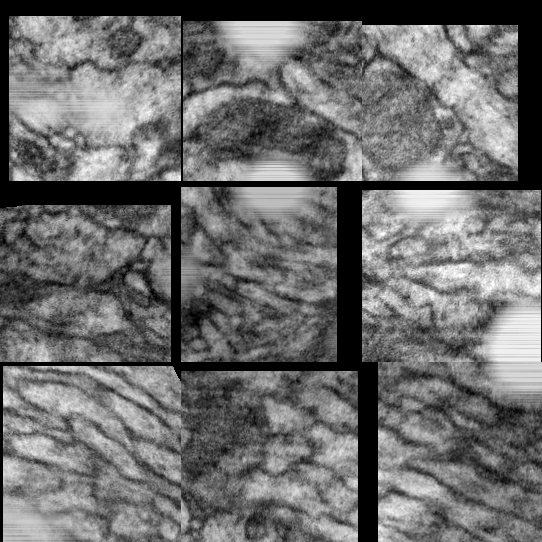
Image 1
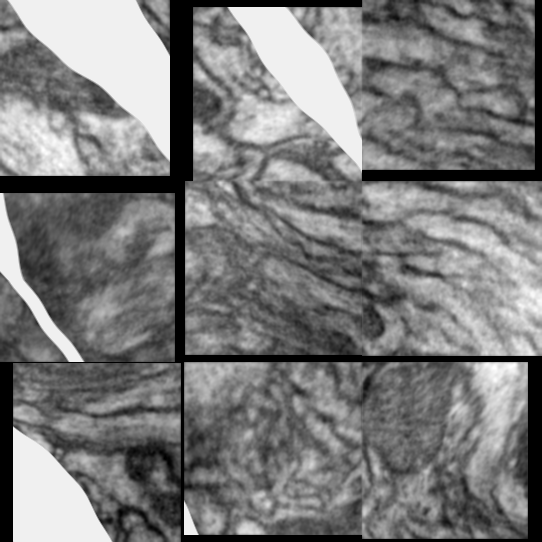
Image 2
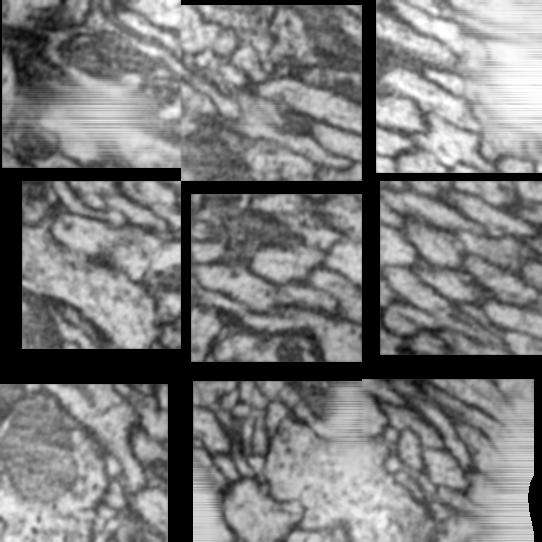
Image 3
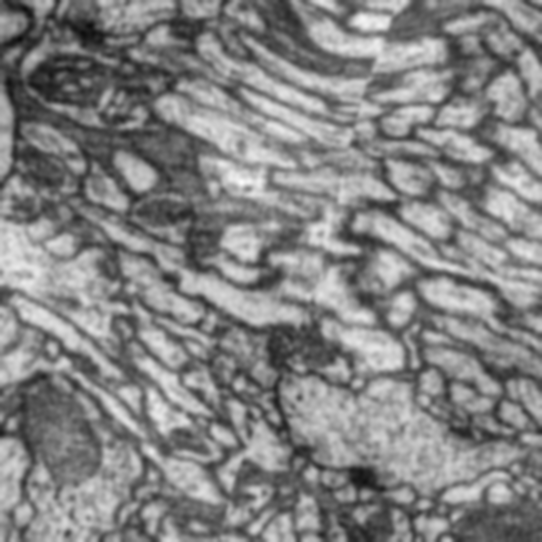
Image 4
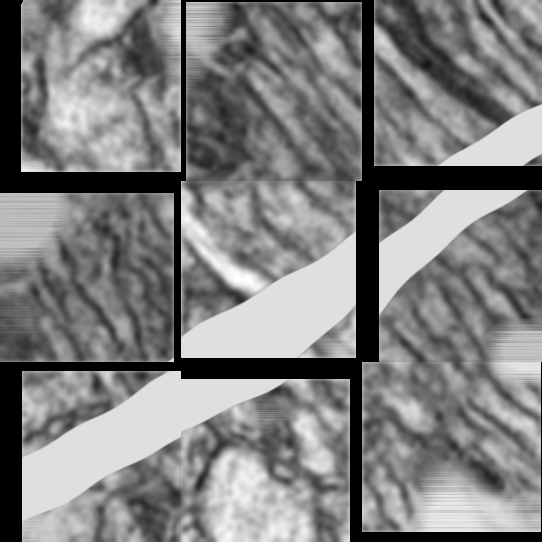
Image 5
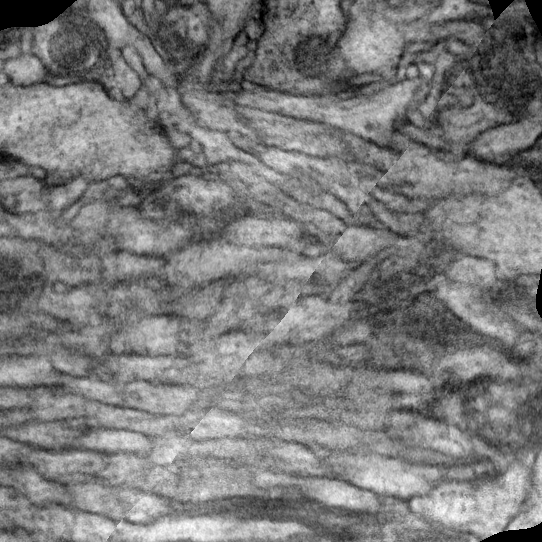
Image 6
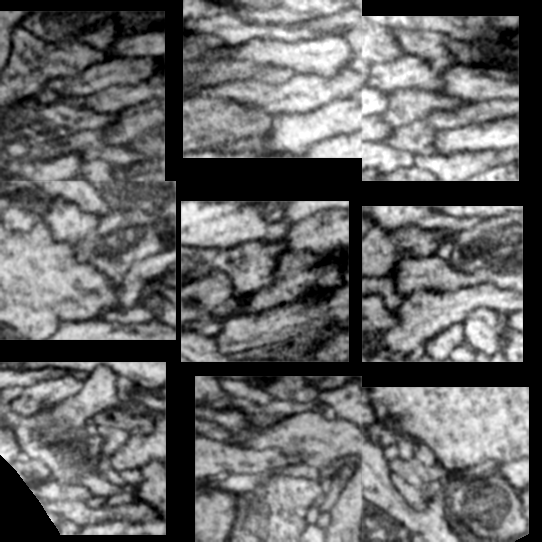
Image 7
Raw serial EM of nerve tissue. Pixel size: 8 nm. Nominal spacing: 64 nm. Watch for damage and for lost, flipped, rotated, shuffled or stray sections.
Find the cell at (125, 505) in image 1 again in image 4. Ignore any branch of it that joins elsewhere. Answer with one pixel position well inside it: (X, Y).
(508, 95)

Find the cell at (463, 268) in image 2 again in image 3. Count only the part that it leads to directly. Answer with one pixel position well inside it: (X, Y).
(403, 319)

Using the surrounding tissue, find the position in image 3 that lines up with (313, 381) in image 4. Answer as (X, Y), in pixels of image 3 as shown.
(310, 435)

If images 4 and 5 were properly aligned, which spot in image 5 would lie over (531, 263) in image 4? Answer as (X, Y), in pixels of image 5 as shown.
(501, 424)

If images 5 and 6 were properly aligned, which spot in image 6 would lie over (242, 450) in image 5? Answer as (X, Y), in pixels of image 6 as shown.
(162, 170)

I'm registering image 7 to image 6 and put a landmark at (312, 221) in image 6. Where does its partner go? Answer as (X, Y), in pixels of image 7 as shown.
(223, 355)

